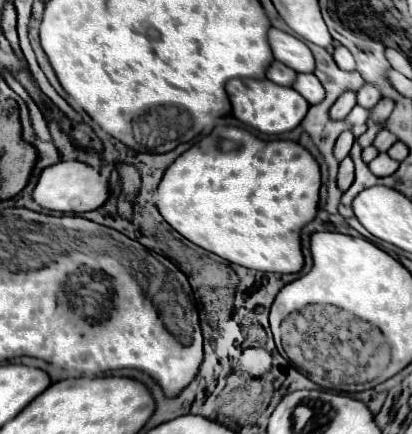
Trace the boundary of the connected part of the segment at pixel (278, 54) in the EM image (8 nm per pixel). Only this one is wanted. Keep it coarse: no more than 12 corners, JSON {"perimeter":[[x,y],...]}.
{"perimeter":[[271,28],[275,60],[295,72],[315,70],[307,44]]}

